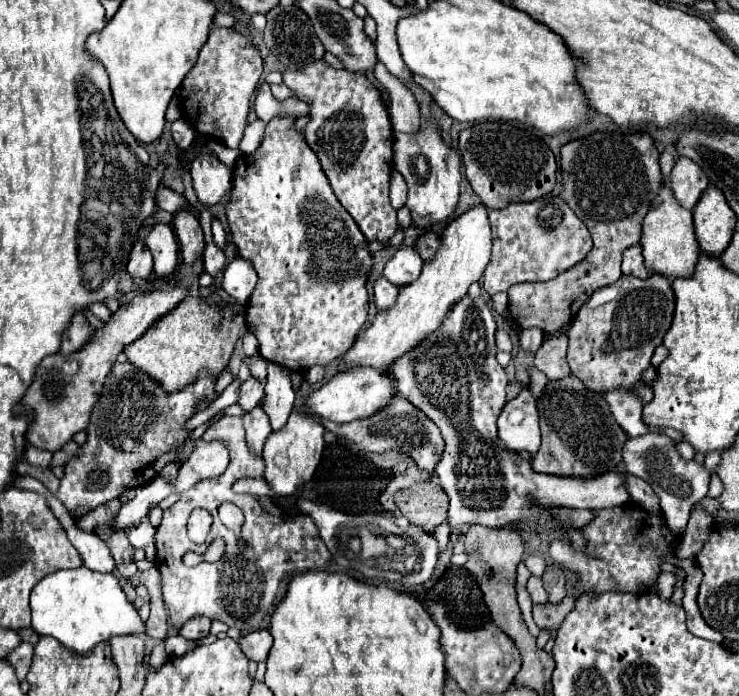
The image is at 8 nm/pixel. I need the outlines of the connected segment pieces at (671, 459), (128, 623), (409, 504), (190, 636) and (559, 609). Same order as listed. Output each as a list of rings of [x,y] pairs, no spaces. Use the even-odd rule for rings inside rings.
[[[653,432],[629,438],[623,450],[623,464],[629,474],[639,476],[653,486],[653,490],[661,498],[665,524],[673,530],[673,534],[683,536],[691,514],[691,506],[697,500],[705,498],[709,488],[711,474],[705,468],[705,464],[699,464],[697,460],[683,460],[675,448],[675,440],[671,440],[667,434],[653,434]]]
[[[85,566],[75,570],[59,570],[43,578],[31,592],[33,628],[39,634],[47,634],[63,642],[71,652],[83,654],[103,640],[119,634],[139,634],[145,630],[137,610],[127,602],[125,592],[119,586],[119,578],[113,574],[93,572]]]
[[[419,482],[409,488],[401,488],[393,496],[399,512],[427,532],[433,532],[441,522],[447,520],[449,496],[437,482]]]
[[[195,616],[195,618],[187,620],[187,622],[181,626],[179,634],[181,634],[183,638],[187,638],[187,640],[199,640],[199,638],[203,638],[203,636],[209,634],[209,626],[211,626],[211,620],[209,620],[209,618],[205,618],[205,616]]]
[[[565,596],[565,600],[561,604],[545,604],[545,606],[533,606],[533,620],[539,628],[559,628],[559,624],[563,622],[563,618],[571,612],[573,606],[573,596]]]

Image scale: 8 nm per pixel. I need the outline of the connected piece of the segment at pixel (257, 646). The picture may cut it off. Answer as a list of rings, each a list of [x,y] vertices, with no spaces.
[[[255,630],[239,638],[239,648],[245,652],[249,660],[255,660],[255,662],[265,660],[271,646],[273,646],[273,636],[269,630]]]

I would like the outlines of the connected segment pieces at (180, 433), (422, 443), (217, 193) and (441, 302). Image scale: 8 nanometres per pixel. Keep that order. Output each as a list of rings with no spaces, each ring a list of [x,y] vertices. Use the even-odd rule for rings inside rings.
[[[115,362],[105,378],[99,402],[93,408],[87,426],[87,442],[81,446],[79,454],[63,466],[65,476],[61,478],[57,498],[73,518],[81,518],[97,506],[119,498],[125,490],[143,486],[159,474],[163,466],[179,464],[181,446],[191,436],[191,432],[183,428],[185,422],[195,414],[201,400],[213,402],[215,398],[215,378],[205,368],[193,384],[179,392],[165,392],[159,382],[131,362]]]
[[[397,396],[391,402],[391,406],[387,406],[385,410],[381,410],[379,414],[375,414],[367,420],[355,420],[355,422],[347,422],[347,424],[335,424],[331,420],[321,420],[321,422],[327,430],[355,442],[363,452],[381,454],[383,450],[397,448],[397,450],[409,454],[417,462],[417,466],[429,474],[433,474],[433,470],[439,462],[439,456],[445,450],[445,442],[441,438],[437,424],[427,414],[423,414],[419,408],[415,408],[407,398],[401,398],[401,396]]]
[[[203,154],[191,164],[191,180],[199,204],[213,206],[231,190],[233,170],[227,168],[219,158]]]
[[[477,204],[467,212],[463,212],[461,216],[457,216],[455,220],[449,220],[441,232],[441,244],[439,244],[437,256],[425,262],[419,278],[413,280],[411,284],[401,286],[395,304],[389,310],[381,310],[373,318],[373,322],[357,336],[351,350],[347,350],[347,354],[341,360],[341,370],[353,370],[357,366],[373,366],[375,370],[381,370],[381,374],[389,376],[389,364],[393,362],[393,358],[399,358],[401,354],[405,354],[405,350],[411,350],[413,346],[417,346],[417,342],[421,342],[425,334],[431,334],[433,330],[437,330],[445,314],[451,310],[453,302],[457,302],[463,294],[467,294],[471,282],[481,280],[481,274],[489,264],[489,254],[491,254],[491,228],[487,218],[487,208],[483,204]]]

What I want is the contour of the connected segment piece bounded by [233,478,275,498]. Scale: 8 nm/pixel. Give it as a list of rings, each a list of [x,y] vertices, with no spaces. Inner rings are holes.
[[[265,478],[259,480],[239,480],[233,484],[235,492],[253,492],[253,494],[269,494],[275,498],[275,492],[271,490],[271,486],[267,484]]]

